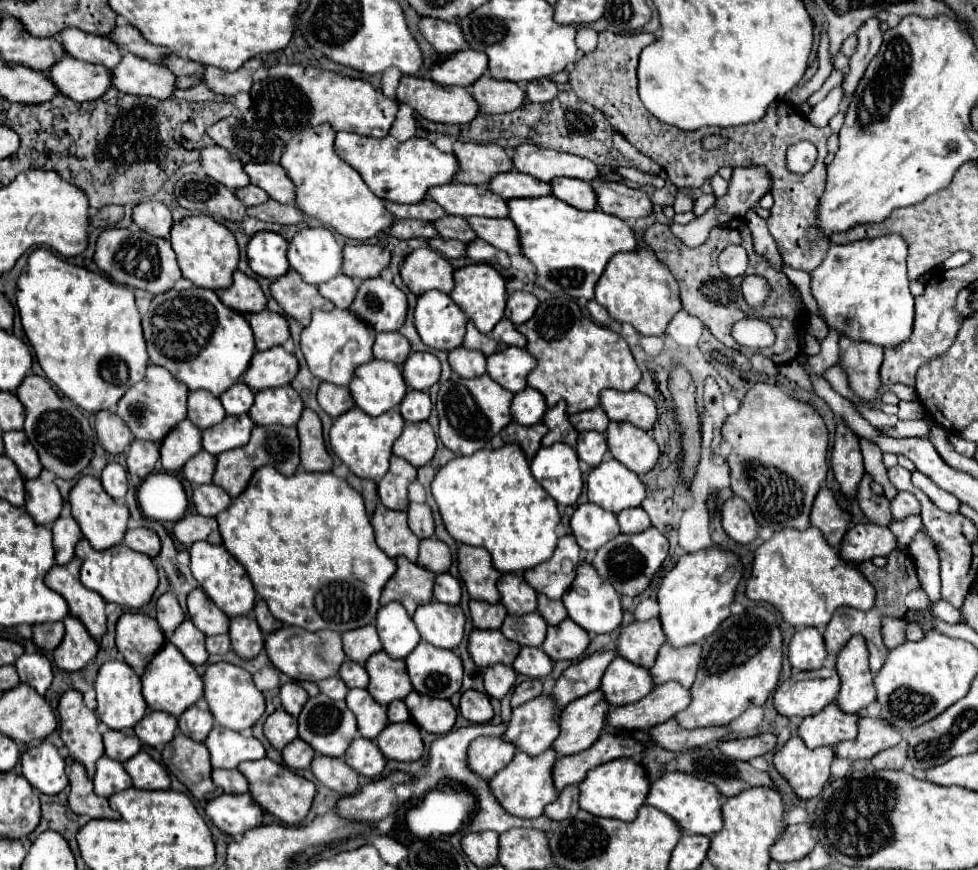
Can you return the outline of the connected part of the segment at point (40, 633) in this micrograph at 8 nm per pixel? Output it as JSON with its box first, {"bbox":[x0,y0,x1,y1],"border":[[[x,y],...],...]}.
{"bbox":[32,623,64,653],"border":[[[42,623],[32,627],[32,641],[46,653],[54,651],[64,637],[64,623]]]}

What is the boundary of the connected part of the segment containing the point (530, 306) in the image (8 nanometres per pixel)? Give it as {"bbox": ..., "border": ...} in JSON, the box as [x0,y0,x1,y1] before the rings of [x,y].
{"bbox":[506,291,538,325],"border":[[[516,291],[508,297],[508,305],[506,305],[506,317],[514,323],[514,325],[520,325],[520,323],[526,323],[534,311],[536,311],[536,305],[538,305],[538,299],[528,293],[528,291]]]}

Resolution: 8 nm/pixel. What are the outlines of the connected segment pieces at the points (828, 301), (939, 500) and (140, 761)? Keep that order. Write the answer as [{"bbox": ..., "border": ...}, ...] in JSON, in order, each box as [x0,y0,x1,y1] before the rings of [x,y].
[{"bbox":[812,235,914,345],"border":[[[882,235],[876,239],[862,239],[848,245],[832,245],[824,261],[812,271],[812,295],[824,313],[824,321],[838,333],[852,339],[870,341],[874,345],[898,345],[910,337],[914,321],[914,297],[908,289],[906,275],[906,239],[902,235]]]},{"bbox":[912,471,960,513],"border":[[[914,471],[914,473],[912,473],[912,483],[914,483],[918,489],[922,489],[922,491],[930,497],[930,501],[932,501],[934,505],[938,505],[940,509],[950,511],[950,513],[952,513],[952,511],[958,511],[960,501],[958,501],[954,495],[950,495],[948,491],[940,489],[940,487],[938,487],[932,479],[928,479],[926,475]]]},{"bbox":[124,751,170,789],"border":[[[140,751],[134,755],[134,759],[128,759],[124,763],[124,769],[138,789],[170,789],[170,777],[166,769],[156,763],[146,751]]]}]

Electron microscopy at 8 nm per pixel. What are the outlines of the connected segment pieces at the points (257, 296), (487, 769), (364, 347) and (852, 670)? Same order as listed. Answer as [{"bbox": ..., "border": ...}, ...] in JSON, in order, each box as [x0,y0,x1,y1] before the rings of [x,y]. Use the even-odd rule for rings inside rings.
[{"bbox":[216,271,266,313],"border":[[[234,271],[234,283],[228,289],[216,291],[216,295],[226,303],[226,307],[238,313],[258,313],[266,309],[266,297],[256,279],[244,275],[242,271]]]},{"bbox":[468,737,516,779],"border":[[[478,737],[468,749],[468,765],[484,779],[492,779],[516,755],[516,747],[498,737]]]},{"bbox":[300,309,376,385],"border":[[[332,309],[332,311],[312,311],[312,321],[308,327],[302,329],[300,337],[300,349],[304,353],[304,359],[310,367],[310,373],[318,377],[320,381],[328,381],[334,385],[348,385],[352,379],[352,373],[358,365],[372,361],[372,343],[376,333],[366,327],[358,317],[354,317],[350,311],[344,309]]]},{"bbox":[838,635,876,713],"border":[[[862,635],[852,637],[838,653],[838,675],[842,681],[838,693],[838,707],[846,713],[858,713],[876,699],[874,675],[868,667],[870,653],[866,651],[866,639]]]}]

